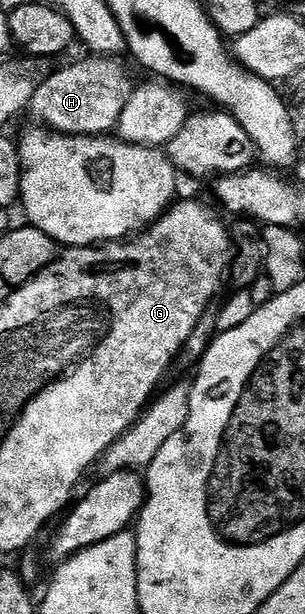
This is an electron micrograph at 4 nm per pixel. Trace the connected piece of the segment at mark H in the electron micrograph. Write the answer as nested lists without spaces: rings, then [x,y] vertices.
[[[87,56],[81,62],[73,66],[64,66],[53,69],[47,78],[37,85],[30,114],[37,118],[37,123],[43,124],[47,129],[54,130],[58,134],[69,136],[104,136],[115,131],[120,125],[122,108],[130,100],[134,89],[134,82],[128,79],[128,74],[119,66],[117,59],[112,56]]]

